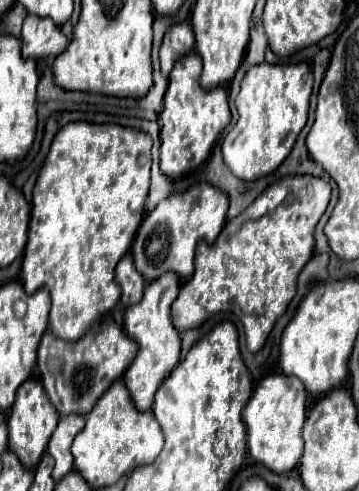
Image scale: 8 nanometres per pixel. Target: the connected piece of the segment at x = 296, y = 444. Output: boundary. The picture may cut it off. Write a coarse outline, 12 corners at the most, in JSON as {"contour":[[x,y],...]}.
{"contour":[[262,378],[242,412],[248,450],[276,474],[304,448],[306,388]]}

